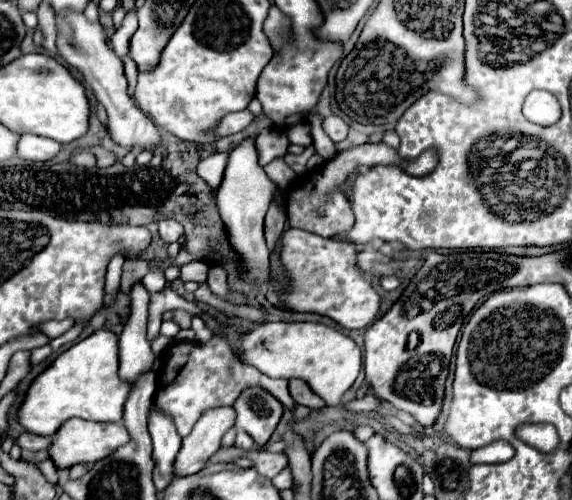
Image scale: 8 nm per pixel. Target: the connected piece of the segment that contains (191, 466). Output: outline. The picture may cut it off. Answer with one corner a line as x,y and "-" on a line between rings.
232,407
208,409
196,421
192,433
182,439
182,449
176,457
174,471
178,477
198,473
204,463
220,449
220,439
234,427
236,411

